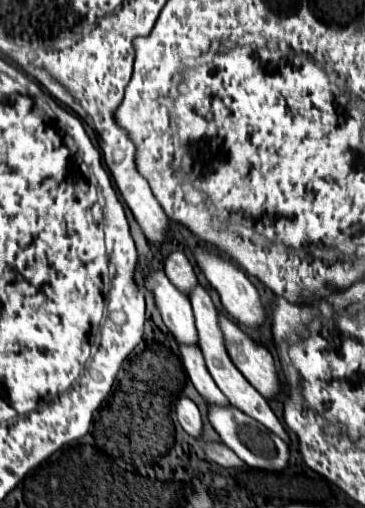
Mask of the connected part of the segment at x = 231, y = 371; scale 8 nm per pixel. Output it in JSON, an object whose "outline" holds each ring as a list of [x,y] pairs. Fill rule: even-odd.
{"outline":[[[195,285],[195,289],[189,293],[189,299],[191,299],[191,305],[193,305],[193,313],[195,313],[195,325],[197,325],[197,333],[199,333],[199,347],[203,351],[203,357],[205,357],[205,365],[213,377],[213,381],[217,383],[217,387],[225,393],[225,397],[229,399],[231,405],[239,407],[243,413],[247,413],[249,417],[257,419],[259,423],[263,423],[265,427],[269,427],[273,433],[277,433],[283,441],[289,443],[289,437],[283,429],[283,425],[279,423],[279,419],[275,417],[275,413],[271,411],[267,399],[239,373],[239,369],[231,363],[227,351],[225,351],[225,345],[223,345],[223,335],[221,335],[221,329],[219,329],[219,323],[217,323],[217,309],[209,297],[209,293],[201,287],[201,285]]]}

